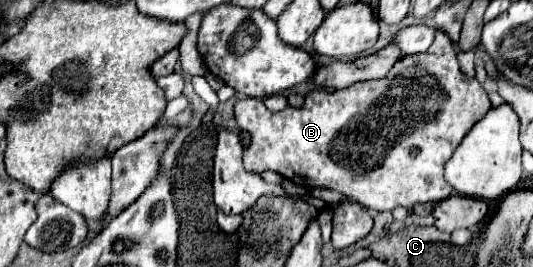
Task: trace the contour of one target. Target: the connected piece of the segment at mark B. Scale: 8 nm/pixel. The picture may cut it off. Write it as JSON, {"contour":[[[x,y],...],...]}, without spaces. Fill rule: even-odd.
{"contour":[[[438,30],[436,40],[432,44],[432,48],[428,48],[424,54],[416,54],[416,56],[408,56],[406,62],[398,62],[388,76],[380,78],[380,80],[364,80],[364,82],[356,82],[344,90],[324,90],[324,88],[316,88],[312,92],[306,94],[306,100],[300,108],[284,108],[282,112],[270,112],[262,100],[258,98],[240,98],[234,104],[234,118],[236,124],[240,124],[242,130],[246,130],[250,134],[250,146],[244,150],[244,168],[248,172],[264,172],[264,170],[272,170],[278,172],[280,176],[284,176],[286,180],[292,180],[298,186],[306,186],[306,188],[330,188],[336,190],[340,194],[344,194],[346,198],[364,204],[364,208],[368,210],[394,210],[396,206],[404,206],[404,208],[412,208],[416,202],[438,202],[444,200],[452,194],[452,186],[444,180],[444,162],[450,158],[450,154],[456,150],[456,146],[460,144],[460,140],[466,136],[466,132],[490,110],[490,98],[486,94],[486,90],[482,88],[482,84],[476,78],[468,78],[462,68],[458,66],[458,58],[456,58],[456,48],[452,44],[452,40],[448,38],[446,32]],[[336,160],[356,160],[356,168],[352,168],[350,164],[344,162],[336,162]]]}

